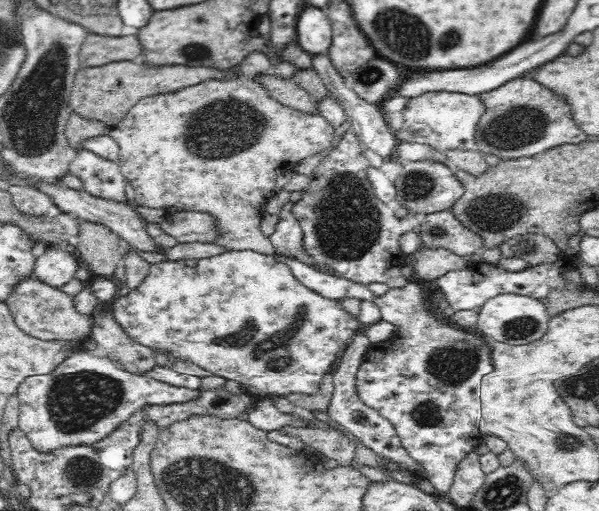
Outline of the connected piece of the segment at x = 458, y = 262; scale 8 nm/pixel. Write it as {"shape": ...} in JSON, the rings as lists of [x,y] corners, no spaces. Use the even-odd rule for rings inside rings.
{"shape":[[[422,247],[415,252],[413,267],[419,278],[432,281],[451,271],[467,269],[469,264],[467,257],[455,255],[448,249]]]}

